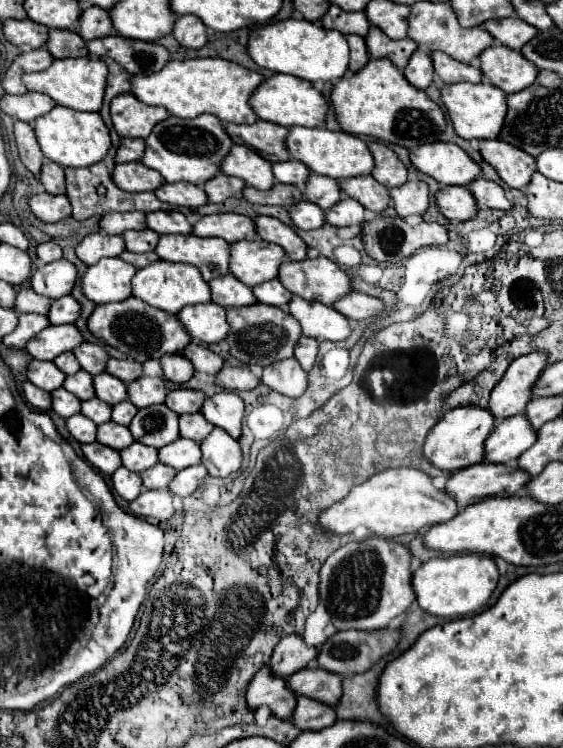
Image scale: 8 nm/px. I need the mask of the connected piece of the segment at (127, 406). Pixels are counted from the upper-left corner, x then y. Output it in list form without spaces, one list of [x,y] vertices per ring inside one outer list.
[[[123,401],[123,403],[117,403],[117,405],[113,407],[111,421],[127,427],[127,425],[131,423],[131,419],[135,417],[135,413],[137,413],[137,407],[135,407],[131,401]]]

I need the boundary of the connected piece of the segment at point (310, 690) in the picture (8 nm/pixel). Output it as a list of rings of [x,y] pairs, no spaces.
[[[319,667],[301,669],[287,679],[289,687],[297,695],[305,695],[309,699],[317,699],[327,705],[335,705],[339,701],[339,695],[343,695],[341,681],[343,681],[341,675],[323,671]]]

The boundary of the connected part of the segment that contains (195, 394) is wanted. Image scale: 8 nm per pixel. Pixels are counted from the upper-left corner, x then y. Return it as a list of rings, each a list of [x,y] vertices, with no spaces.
[[[175,389],[167,393],[165,405],[175,411],[177,415],[185,415],[185,413],[197,413],[203,405],[205,395],[201,391],[191,391],[191,389]]]

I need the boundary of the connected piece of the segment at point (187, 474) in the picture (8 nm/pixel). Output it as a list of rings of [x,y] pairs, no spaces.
[[[193,465],[193,467],[187,467],[187,469],[179,471],[167,487],[173,495],[187,497],[199,487],[199,483],[203,481],[205,475],[207,475],[207,469],[203,465]]]

